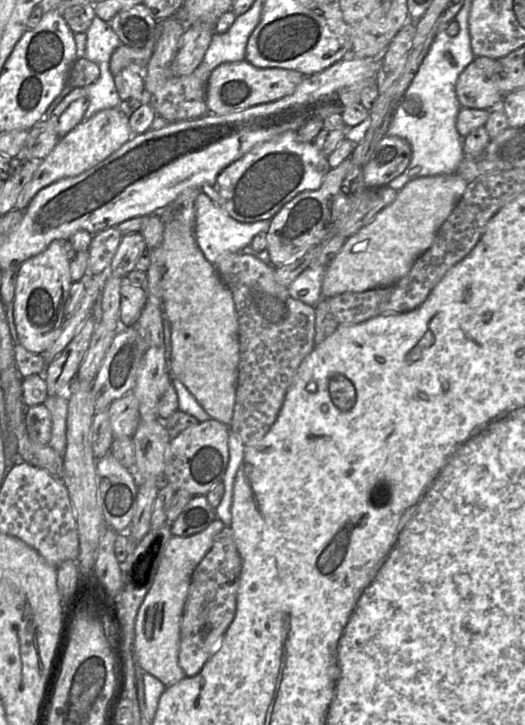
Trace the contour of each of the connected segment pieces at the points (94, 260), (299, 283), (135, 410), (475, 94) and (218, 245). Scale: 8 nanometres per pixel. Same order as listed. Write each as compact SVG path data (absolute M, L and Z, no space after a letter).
M117 227L93 235L88 250L87 275L98 275L109 267L122 237Z
M309 265L296 279L287 286L289 295L315 308L322 298L321 286L326 266Z
M132 392L115 400L107 409L113 437L132 437L140 422L139 402Z
M475 57L456 83L461 108L492 110L498 107L504 96L499 90L500 75L499 59Z
M200 192L196 199L194 236L204 257L214 264L220 255L227 252L240 252L245 247L250 246L257 234L268 232L270 221L271 219L253 223L238 222L223 212L207 195Z

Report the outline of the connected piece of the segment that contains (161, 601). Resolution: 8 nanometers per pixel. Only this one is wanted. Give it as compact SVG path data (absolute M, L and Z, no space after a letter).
M215 519L202 532L190 537L173 536L164 549L153 584L146 594L136 616L134 653L140 668L169 687L185 676L179 665L180 626L191 577L208 551L214 538L225 525Z

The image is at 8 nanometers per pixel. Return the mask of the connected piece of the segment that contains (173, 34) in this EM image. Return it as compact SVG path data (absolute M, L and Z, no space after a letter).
M168 18L158 21L162 21L160 36L148 66L143 72L148 104L153 107L158 116L164 118L169 124L200 118L208 114L206 103L208 81L201 79L194 72L186 76L176 76L172 72L172 63L180 48L186 27L178 19Z

